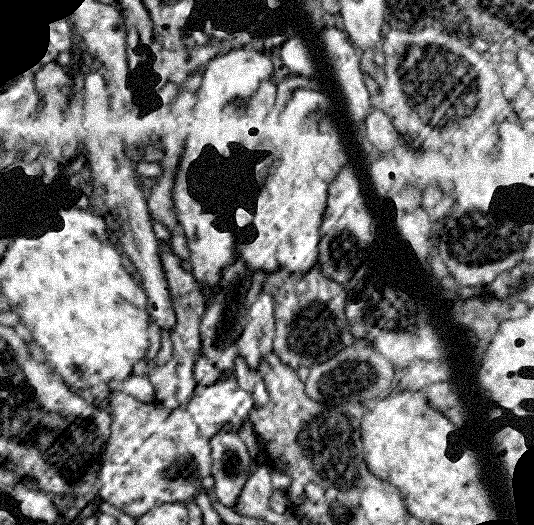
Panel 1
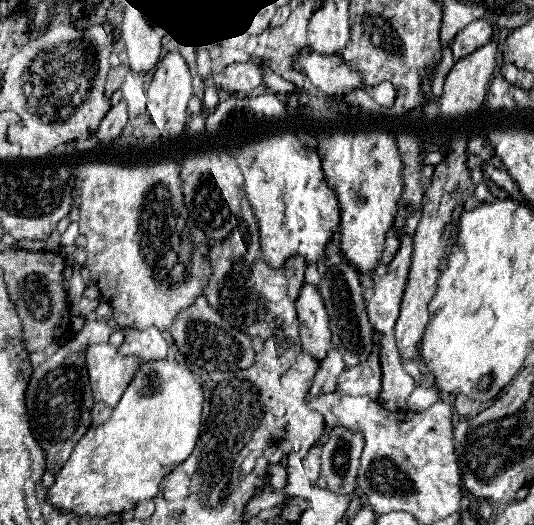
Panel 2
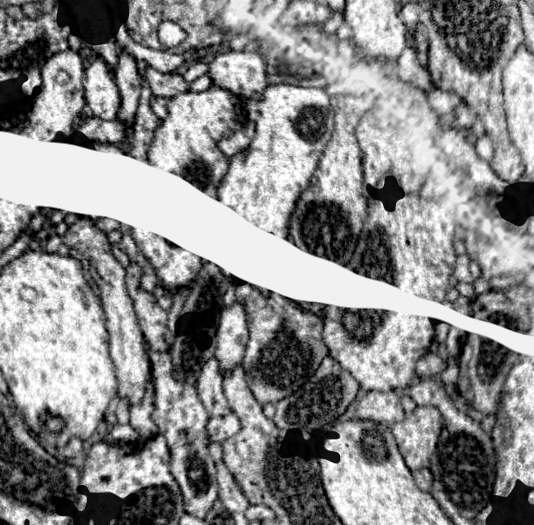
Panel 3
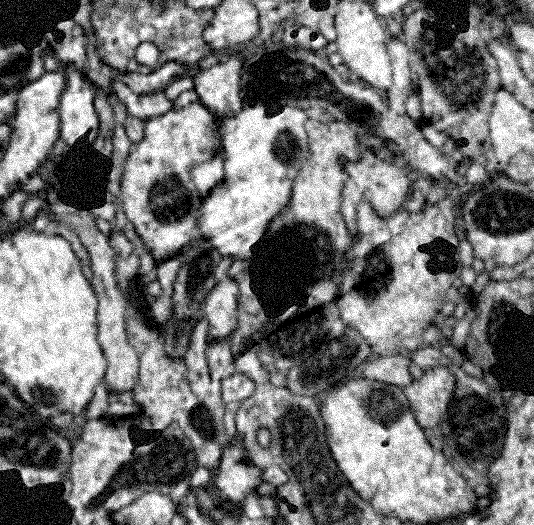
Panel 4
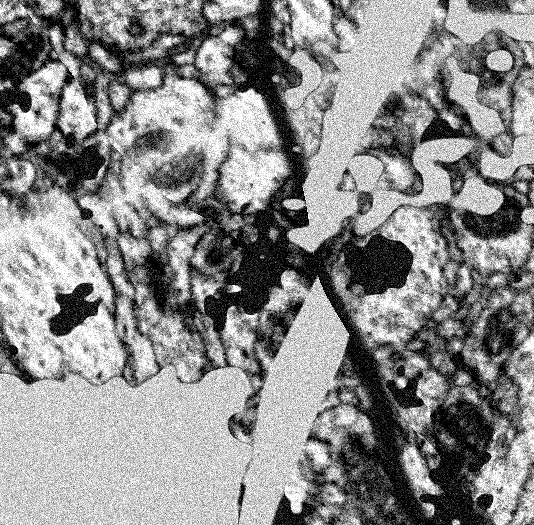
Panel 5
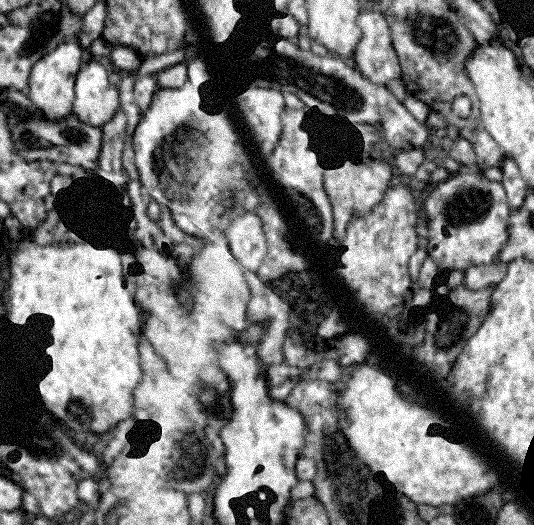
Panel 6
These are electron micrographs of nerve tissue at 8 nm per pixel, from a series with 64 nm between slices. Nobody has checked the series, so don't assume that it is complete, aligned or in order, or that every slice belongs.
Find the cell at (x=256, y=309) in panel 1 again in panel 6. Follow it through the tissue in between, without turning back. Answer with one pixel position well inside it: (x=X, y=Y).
(x=246, y=236)

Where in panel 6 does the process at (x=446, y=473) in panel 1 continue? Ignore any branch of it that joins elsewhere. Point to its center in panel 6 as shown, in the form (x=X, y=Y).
(x=405, y=415)

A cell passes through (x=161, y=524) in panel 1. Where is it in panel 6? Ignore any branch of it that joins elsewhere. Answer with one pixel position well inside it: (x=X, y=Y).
(x=165, y=518)

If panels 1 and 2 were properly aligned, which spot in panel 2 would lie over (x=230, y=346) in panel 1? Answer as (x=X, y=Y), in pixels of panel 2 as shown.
(x=344, y=353)

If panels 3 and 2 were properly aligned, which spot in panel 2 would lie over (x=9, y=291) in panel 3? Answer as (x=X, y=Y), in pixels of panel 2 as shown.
(x=530, y=256)

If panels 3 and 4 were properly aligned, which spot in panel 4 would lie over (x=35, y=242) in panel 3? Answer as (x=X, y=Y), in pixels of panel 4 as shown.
(x=25, y=218)

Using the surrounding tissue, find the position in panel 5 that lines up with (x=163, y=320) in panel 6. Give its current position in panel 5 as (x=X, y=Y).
(x=139, y=299)

